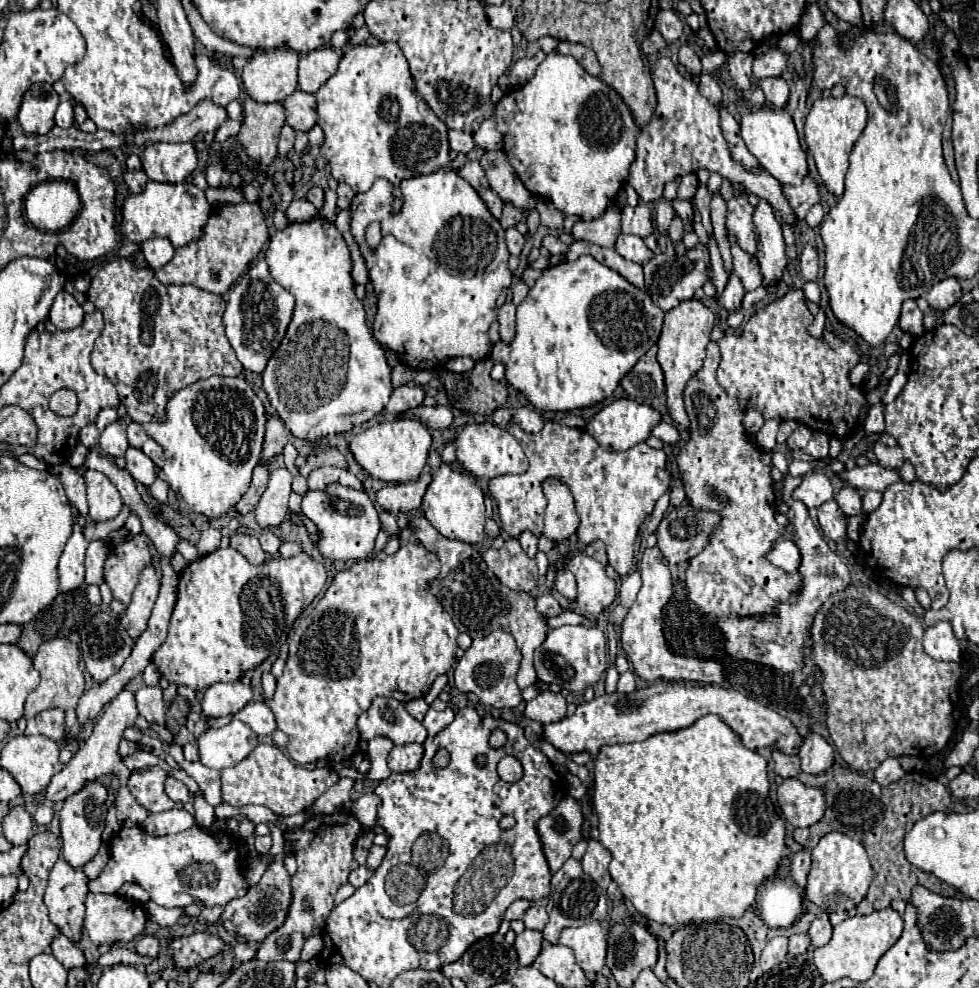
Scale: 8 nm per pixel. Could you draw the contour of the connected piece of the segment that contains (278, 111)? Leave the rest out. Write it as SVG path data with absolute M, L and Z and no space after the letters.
M249 96L243 102L245 120L235 140L259 166L269 166L277 156L279 132L285 124L285 108L279 102L259 104Z

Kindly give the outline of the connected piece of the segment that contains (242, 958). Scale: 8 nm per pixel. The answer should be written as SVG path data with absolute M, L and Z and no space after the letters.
M238 943L233 948L234 957L239 962L247 962L253 959L255 951L247 946L246 943Z

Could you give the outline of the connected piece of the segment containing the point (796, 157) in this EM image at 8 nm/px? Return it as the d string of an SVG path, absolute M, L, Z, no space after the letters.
M761 108L755 112L749 112L741 118L741 136L749 148L749 152L759 160L763 168L767 168L781 184L797 186L807 176L807 154L803 152L799 144L799 136L793 124L793 118L785 110L775 108Z

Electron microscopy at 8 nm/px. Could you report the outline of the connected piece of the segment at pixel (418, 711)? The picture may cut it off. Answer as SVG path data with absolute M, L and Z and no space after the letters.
M421 698L421 700L409 700L407 702L407 712L413 716L413 718L417 718L417 720L423 720L423 716L425 716L425 712L429 710L429 706L427 706L427 702Z

